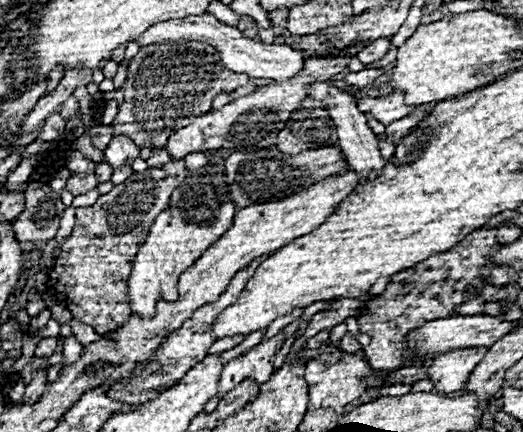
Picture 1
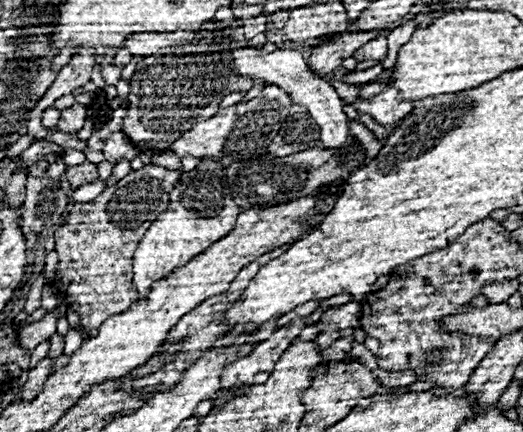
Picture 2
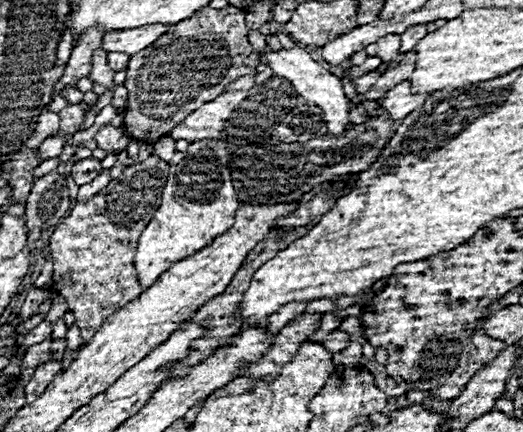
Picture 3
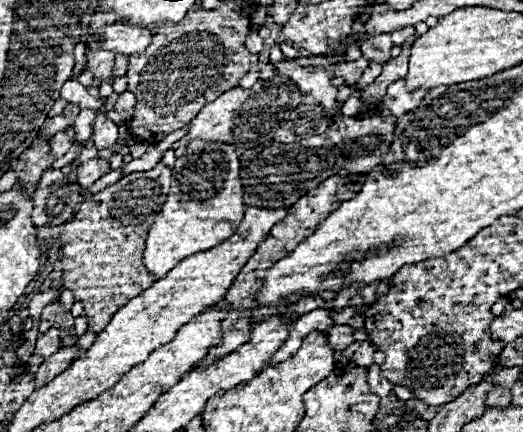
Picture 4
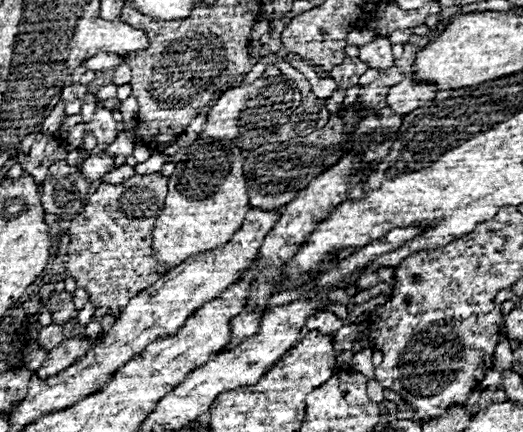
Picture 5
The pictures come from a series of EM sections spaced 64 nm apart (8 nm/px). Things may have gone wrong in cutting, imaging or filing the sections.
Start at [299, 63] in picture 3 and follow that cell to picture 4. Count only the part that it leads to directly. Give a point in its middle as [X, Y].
[317, 83]

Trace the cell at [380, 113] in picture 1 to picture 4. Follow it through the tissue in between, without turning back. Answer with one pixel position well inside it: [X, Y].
[399, 100]

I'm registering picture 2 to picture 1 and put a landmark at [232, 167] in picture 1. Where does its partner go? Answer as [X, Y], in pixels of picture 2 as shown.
[228, 174]

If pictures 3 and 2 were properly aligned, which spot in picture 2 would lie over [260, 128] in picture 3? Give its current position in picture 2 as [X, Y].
[259, 140]

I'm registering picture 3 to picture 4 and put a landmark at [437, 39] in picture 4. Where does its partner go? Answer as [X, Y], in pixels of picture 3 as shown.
[449, 38]

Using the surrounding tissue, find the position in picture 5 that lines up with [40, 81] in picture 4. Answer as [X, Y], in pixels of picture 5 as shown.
[45, 80]

